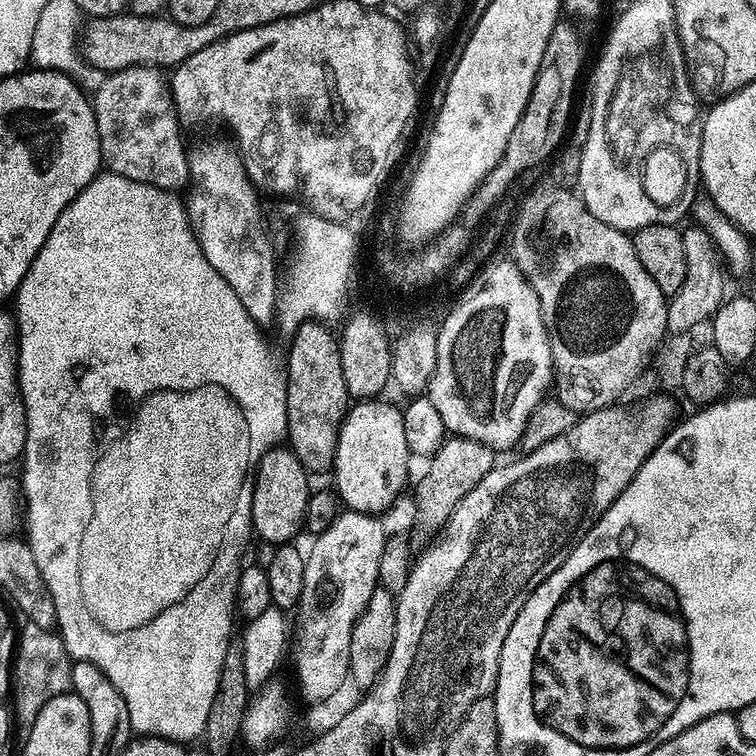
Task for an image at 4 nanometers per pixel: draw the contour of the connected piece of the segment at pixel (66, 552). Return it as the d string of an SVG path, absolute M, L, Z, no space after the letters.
M104 170L96 175L84 189L79 192L62 210L58 222L54 222L54 230L46 238L42 250L34 258L30 270L22 278L20 287L16 290L14 319L18 333L18 379L20 381L20 397L26 410L26 442L24 443L24 484L22 480L22 504L28 507L28 533L26 539L34 554L34 562L38 562L38 570L46 582L46 590L50 590L50 598L54 598L56 611L56 628L60 641L66 646L68 655L73 661L90 662L114 682L114 690L122 694L126 702L126 710L130 710L130 726L133 733L142 736L161 736L167 740L189 742L197 736L203 737L206 718L210 718L210 705L214 703L214 694L218 690L218 674L222 674L222 658L226 658L226 646L234 638L232 632L232 610L234 614L234 593L239 586L239 576L242 569L240 555L244 552L244 543L248 535L253 535L252 526L252 481L256 463L263 458L269 448L277 447L287 437L288 415L286 414L287 387L282 383L282 376L276 373L272 365L272 356L260 337L261 325L255 324L248 317L247 310L238 302L238 294L230 290L226 278L206 262L206 254L202 254L202 246L192 229L192 221L188 219L188 209L185 201L174 192L150 186L146 182L134 182L134 178L122 178L122 174Z

